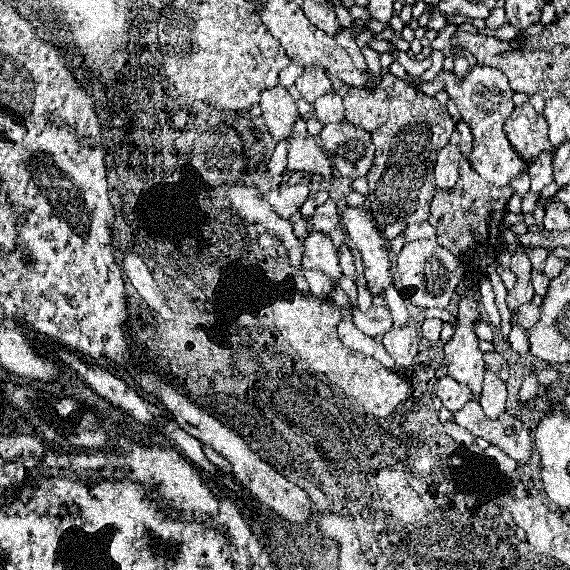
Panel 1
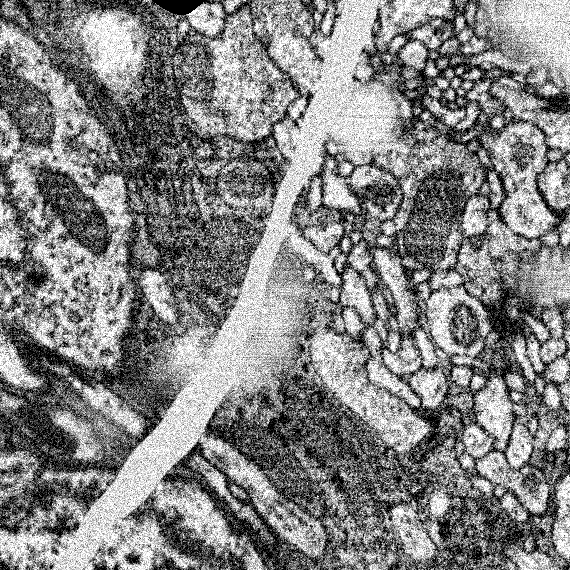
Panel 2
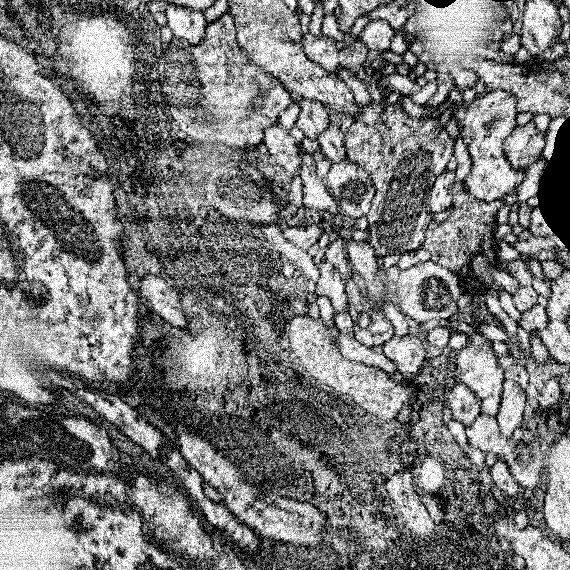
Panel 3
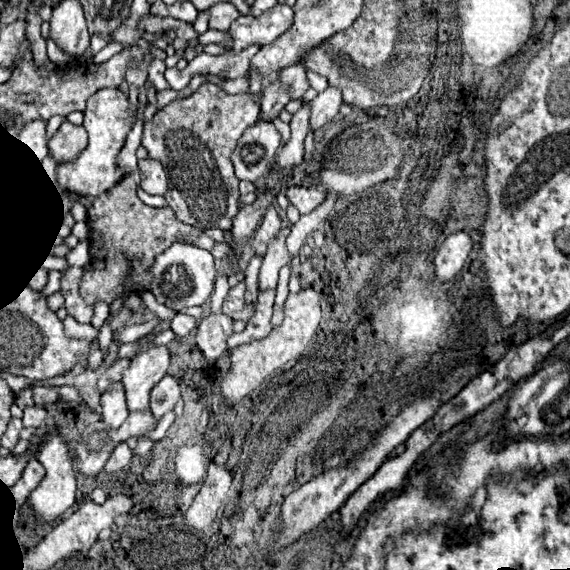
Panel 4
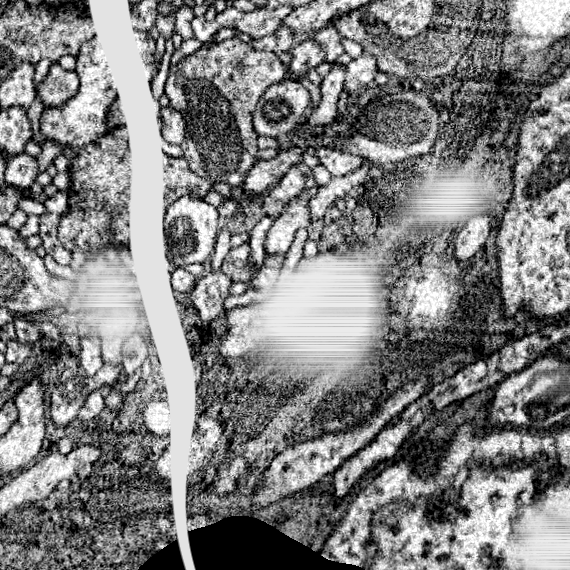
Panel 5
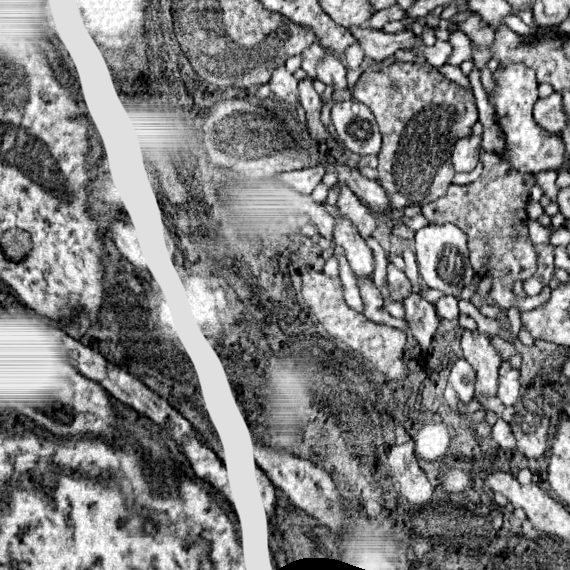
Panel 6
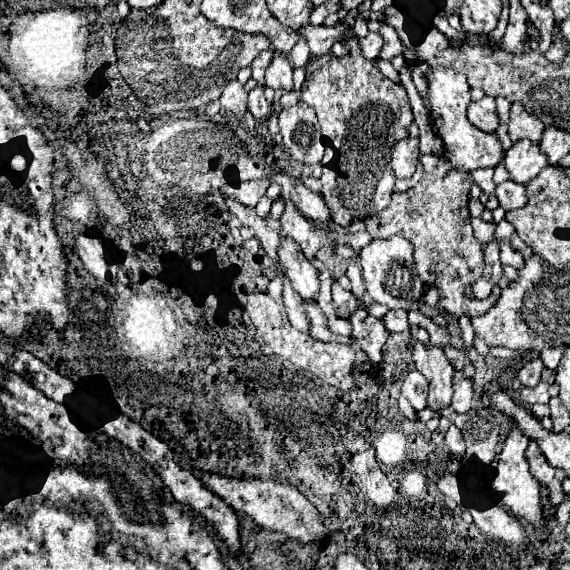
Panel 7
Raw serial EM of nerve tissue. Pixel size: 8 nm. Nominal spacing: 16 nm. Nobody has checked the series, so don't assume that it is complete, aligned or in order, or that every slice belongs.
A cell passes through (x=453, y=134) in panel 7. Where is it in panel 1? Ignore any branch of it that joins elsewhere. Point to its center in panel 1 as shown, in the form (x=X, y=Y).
(x=484, y=97)

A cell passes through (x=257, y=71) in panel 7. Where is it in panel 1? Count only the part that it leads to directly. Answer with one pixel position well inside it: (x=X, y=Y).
(x=313, y=84)

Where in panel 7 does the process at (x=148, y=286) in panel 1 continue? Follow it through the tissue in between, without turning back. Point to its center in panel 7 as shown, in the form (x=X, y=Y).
(x=98, y=261)

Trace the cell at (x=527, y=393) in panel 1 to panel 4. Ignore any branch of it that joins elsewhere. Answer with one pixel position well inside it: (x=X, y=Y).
(x=69, y=395)

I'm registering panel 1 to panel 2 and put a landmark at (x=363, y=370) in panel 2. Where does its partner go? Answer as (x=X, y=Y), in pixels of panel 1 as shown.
(x=334, y=333)

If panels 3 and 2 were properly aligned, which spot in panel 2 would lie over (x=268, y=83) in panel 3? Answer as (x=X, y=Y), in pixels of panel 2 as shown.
(x=279, y=77)

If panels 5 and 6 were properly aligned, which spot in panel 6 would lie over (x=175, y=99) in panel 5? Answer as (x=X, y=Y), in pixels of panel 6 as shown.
(x=464, y=126)

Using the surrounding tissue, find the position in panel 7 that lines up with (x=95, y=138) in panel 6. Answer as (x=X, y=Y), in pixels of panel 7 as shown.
(x=63, y=161)

